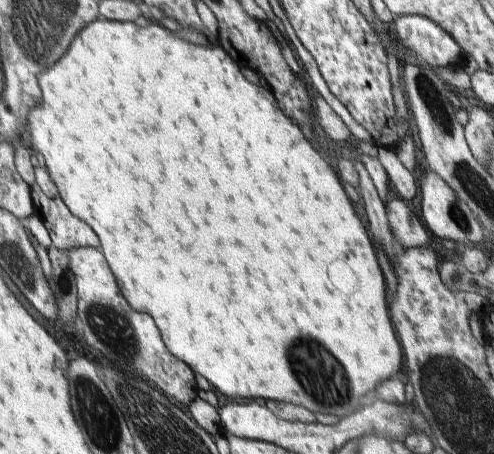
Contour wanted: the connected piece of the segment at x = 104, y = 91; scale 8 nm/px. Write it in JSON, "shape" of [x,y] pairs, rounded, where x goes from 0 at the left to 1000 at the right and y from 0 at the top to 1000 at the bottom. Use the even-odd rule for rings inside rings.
{"shape":[[[200,37],[192,48],[180,48],[148,86],[144,99],[148,112],[140,108],[130,121],[132,130],[123,128],[123,139],[109,141],[115,148],[103,148],[99,156],[91,156],[91,165],[83,165],[81,192],[91,192],[91,227],[83,227],[83,236],[75,236],[75,244],[63,244],[67,253],[57,251],[57,269],[51,275],[55,284],[53,317],[67,337],[87,339],[93,370],[117,412],[121,436],[138,449],[148,474],[154,474],[156,482],[166,482],[172,491],[178,491],[180,500],[186,500],[198,524],[204,526],[200,546],[211,555],[213,570],[221,577],[225,597],[233,604],[245,645],[273,685],[302,692],[314,705],[332,758],[356,789],[372,795],[393,822],[411,826],[443,866],[451,866],[451,870],[460,870],[460,874],[474,881],[520,874],[520,879],[534,879],[538,885],[549,881],[587,888],[595,894],[613,894],[636,912],[666,912],[668,916],[682,916],[686,923],[711,914],[731,901],[743,883],[765,881],[767,844],[773,846],[779,835],[796,830],[812,813],[812,800],[816,800],[814,760],[808,747],[800,742],[800,729],[796,729],[796,716],[791,716],[791,703],[787,703],[787,645],[775,599],[771,599],[763,577],[755,526],[739,507],[739,498],[727,485],[719,463],[715,463],[717,449],[700,432],[684,381],[674,374],[666,357],[613,297],[609,282],[577,253],[551,198],[504,181],[484,154],[486,143],[472,121],[457,115],[447,99],[399,99],[385,90],[360,86],[352,75],[346,66],[306,44],[279,53],[215,44]]]}

